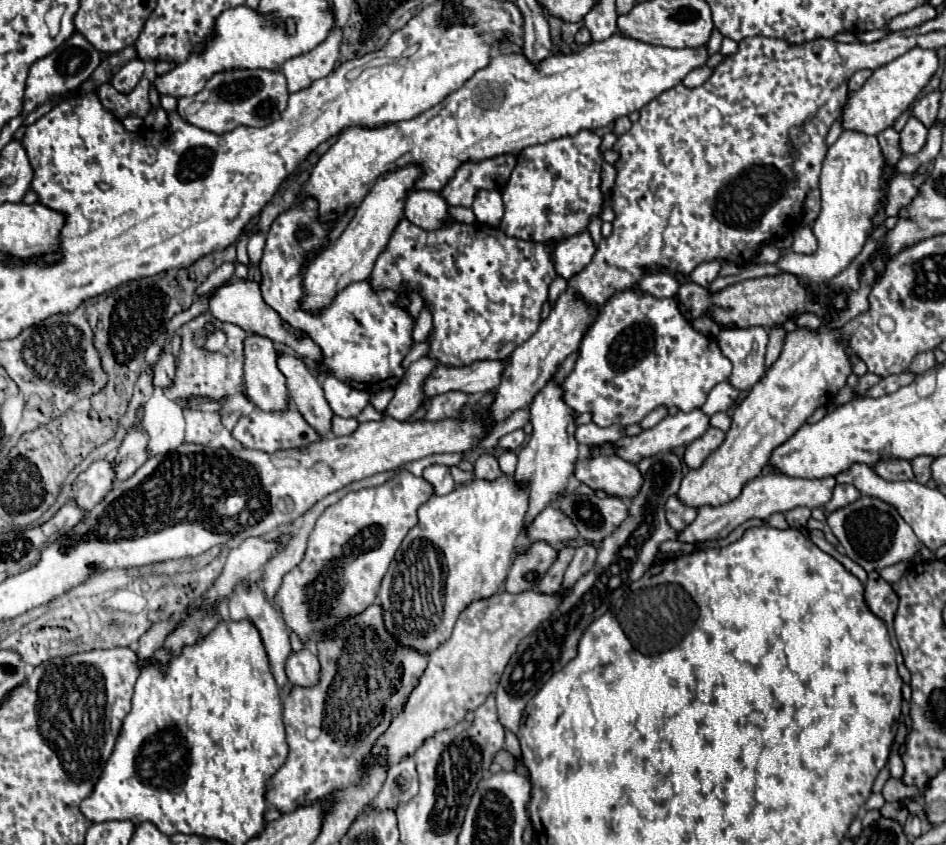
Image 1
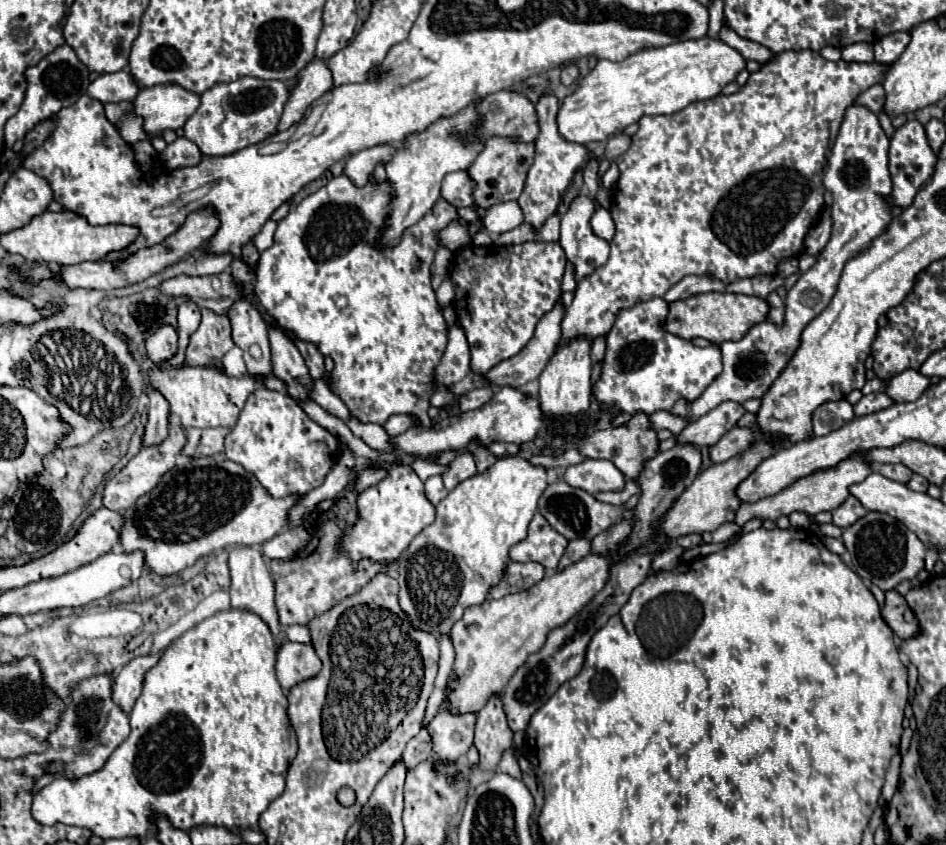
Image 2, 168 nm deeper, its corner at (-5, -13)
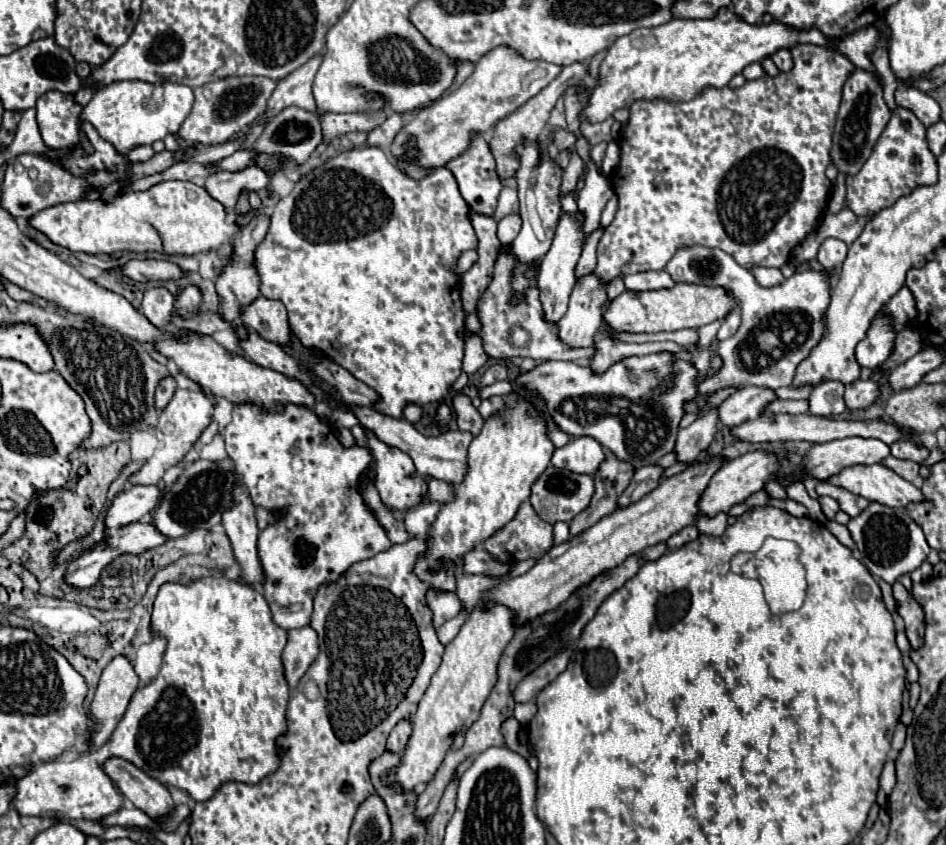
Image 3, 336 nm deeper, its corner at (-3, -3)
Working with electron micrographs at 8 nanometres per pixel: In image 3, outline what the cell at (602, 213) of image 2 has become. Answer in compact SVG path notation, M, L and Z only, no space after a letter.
M589 162L587 164L587 176L585 176L585 184L579 192L579 212L581 212L581 232L585 232L585 240L599 228L599 220L601 220L601 212L605 208L605 204L609 202L609 196L613 196L613 186L611 182L605 180L605 176L601 176L597 172L597 168Z

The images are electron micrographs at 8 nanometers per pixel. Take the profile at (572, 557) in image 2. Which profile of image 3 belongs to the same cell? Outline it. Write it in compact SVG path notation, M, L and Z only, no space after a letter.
M605 450L605 454L607 454L607 458L595 474L595 494L593 494L591 506L585 512L579 512L571 520L571 524L569 524L571 536L585 532L593 524L597 524L597 520L609 516L617 506L617 498L621 496L621 492L629 486L629 482L633 478L635 468L631 464L617 460L613 456L613 452L609 452L609 450Z

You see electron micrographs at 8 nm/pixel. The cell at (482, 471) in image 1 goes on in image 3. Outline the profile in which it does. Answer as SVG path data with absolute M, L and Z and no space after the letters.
M455 394L453 396L453 410L455 410L455 416L457 416L459 430L471 432L473 436L477 436L477 432L481 432L483 418L477 412L477 408L473 408L473 404L471 404L471 400L467 396Z

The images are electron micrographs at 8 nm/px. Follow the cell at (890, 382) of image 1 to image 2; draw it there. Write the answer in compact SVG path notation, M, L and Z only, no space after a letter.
M875 392L875 394L863 396L863 398L853 406L853 410L855 410L855 416L859 418L859 416L867 416L867 414L871 414L871 412L885 410L885 408L891 406L891 404L893 404L893 400L891 400L885 392Z

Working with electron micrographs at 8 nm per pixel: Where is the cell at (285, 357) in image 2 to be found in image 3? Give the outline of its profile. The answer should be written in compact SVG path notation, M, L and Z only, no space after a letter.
M259 296L251 306L247 306L241 314L243 322L261 332L265 340L273 340L273 344L285 346L291 344L291 328L287 320L287 310L279 300L269 300Z

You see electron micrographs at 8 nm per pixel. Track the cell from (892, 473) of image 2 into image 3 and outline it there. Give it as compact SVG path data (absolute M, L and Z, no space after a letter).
M899 440L891 444L891 456L899 460L913 460L913 462L923 462L929 456L927 448L917 448L911 440Z

